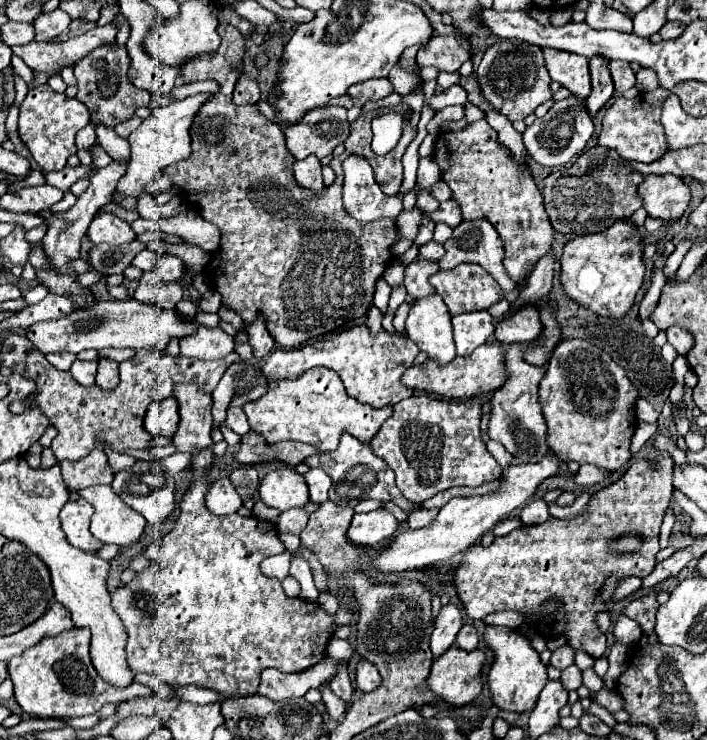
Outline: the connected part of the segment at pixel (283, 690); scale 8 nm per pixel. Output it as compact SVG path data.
M324 657L316 667L308 667L308 671L298 673L282 673L278 669L264 669L258 693L268 695L270 699L288 699L288 697L304 697L304 693L312 687L320 687L322 681L332 679L336 675L336 659Z

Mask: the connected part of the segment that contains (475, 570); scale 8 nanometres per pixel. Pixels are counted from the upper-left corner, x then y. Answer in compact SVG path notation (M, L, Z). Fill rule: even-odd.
M662 453L658 467L652 467L644 459L638 459L628 467L628 471L616 483L602 487L594 495L588 511L582 513L582 517L570 519L570 521L552 517L542 525L520 525L512 533L508 533L504 537L496 537L490 547L474 545L472 549L468 549L460 561L456 577L454 577L456 591L466 607L466 613L472 619L484 619L490 613L506 611L506 609L530 615L530 613L536 613L540 603L544 603L546 599L570 595L570 599L562 599L562 605L552 615L548 615L546 619L532 621L536 631L540 635L544 635L546 639L552 639L552 637L556 637L556 633L560 633L568 639L568 643L576 651L584 651L594 659L602 657L606 651L606 637L598 629L594 617L598 611L610 611L614 607L612 593L622 577L628 577L628 575L646 577L654 571L656 553L660 551L660 547L658 547L660 525L662 525L664 513L666 513L670 497L672 497L672 489L674 489L672 469L674 469L674 461L668 453ZM632 531L636 531L636 535L640 535L640 551L636 551L636 555L612 555L612 551L608 551L608 547L612 547L612 539L616 539L616 535L626 535Z

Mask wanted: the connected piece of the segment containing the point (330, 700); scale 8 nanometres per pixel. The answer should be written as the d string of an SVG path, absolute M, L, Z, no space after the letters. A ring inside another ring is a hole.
M320 687L319 689L322 693L322 701L326 703L326 713L328 713L334 721L342 719L342 715L346 713L348 703L346 703L346 701L342 701L342 699L338 699L338 697L330 691L330 687Z

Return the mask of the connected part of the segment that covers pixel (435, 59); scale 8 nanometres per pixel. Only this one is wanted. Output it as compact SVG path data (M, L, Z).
M434 35L430 39L430 45L420 47L416 55L418 67L438 67L440 71L456 73L464 61L468 61L468 47L462 45L456 35Z

